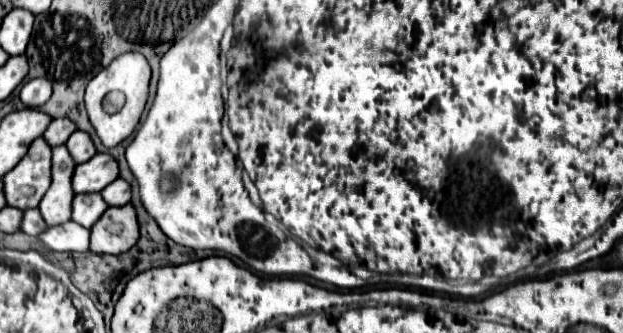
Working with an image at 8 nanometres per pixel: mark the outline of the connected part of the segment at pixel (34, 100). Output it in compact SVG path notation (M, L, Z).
M35 78L21 88L21 100L29 108L43 106L51 96L51 84L45 78Z

